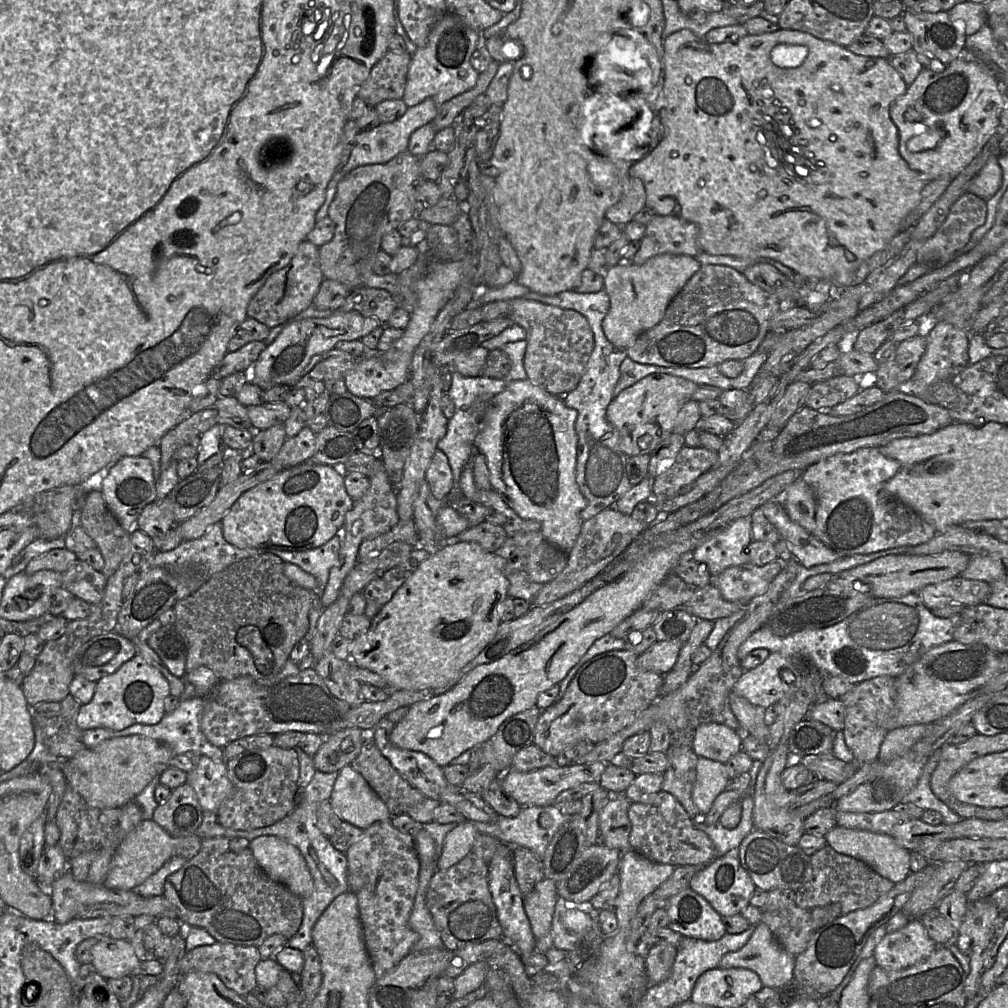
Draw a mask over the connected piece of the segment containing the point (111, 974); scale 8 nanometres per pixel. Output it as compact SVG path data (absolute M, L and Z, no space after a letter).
M102 936L91 948L91 963L105 979L132 975L140 959L133 945L127 940Z

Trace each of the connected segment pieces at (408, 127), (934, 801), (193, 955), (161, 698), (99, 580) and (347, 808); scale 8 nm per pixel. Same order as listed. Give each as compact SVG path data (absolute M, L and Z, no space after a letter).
M427 98L415 106L408 107L404 115L393 122L380 123L371 130L360 131L355 136L354 146L351 150L348 161L343 167L338 168L330 179L326 189L324 202L318 209L315 220L319 221L327 216L328 208L337 191L337 185L348 172L359 166L386 163L399 153L408 150L410 135L419 127L430 123L437 114L438 108L435 105L435 102L431 98Z
M941 748L935 750L928 758L916 786L906 794L901 803L913 803L924 811L934 810L942 815L943 823L955 824L962 818L941 801L931 790L930 779L941 754Z
M216 941L212 945L197 946L186 952L179 963L180 976L189 972L214 973L227 988L245 996L258 985L255 977L255 968L262 959L258 947L241 946L228 942Z
M136 654L114 673L96 682L93 698L88 704L80 706L76 724L81 730L107 728L115 731L133 724L154 725L166 714L165 701L169 695L167 680L156 668Z
M77 560L62 573L61 587L89 604L99 603L104 595L107 578L84 561Z
M350 765L339 771L329 802L342 821L362 830L393 817L363 776Z

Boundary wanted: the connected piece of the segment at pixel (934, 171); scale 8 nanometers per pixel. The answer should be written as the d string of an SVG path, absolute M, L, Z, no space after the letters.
M961 56L948 63L937 62L930 68L924 67L907 87L905 94L890 105L890 117L899 133L899 153L909 168L920 173L927 181L939 177L954 179L996 134L1005 105L1004 89L978 58Z

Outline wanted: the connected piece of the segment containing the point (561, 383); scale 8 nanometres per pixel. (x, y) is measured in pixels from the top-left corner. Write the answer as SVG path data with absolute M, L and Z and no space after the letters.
M525 298L510 300L507 318L526 331L524 368L527 378L552 395L564 396L574 390L594 348L594 336L587 319L575 310Z

